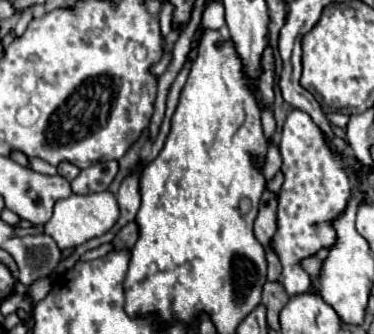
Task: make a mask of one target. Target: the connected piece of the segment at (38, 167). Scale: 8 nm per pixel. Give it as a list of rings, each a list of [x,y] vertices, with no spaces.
[[[33,157],[29,158],[29,168],[45,175],[56,175],[58,173],[57,167],[50,165],[40,158]]]

